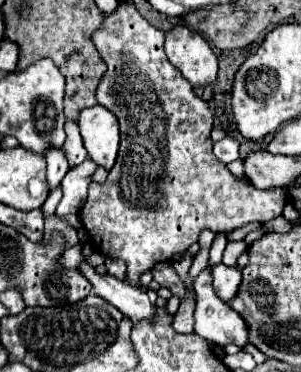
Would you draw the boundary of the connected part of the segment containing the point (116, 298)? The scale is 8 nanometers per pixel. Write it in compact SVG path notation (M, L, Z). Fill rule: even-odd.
M87 260L79 264L79 272L91 282L93 292L97 296L113 304L117 310L121 310L131 320L143 320L143 318L155 316L155 306L151 306L145 288L129 286L127 282L117 280L109 274L97 274L95 268L87 264Z

